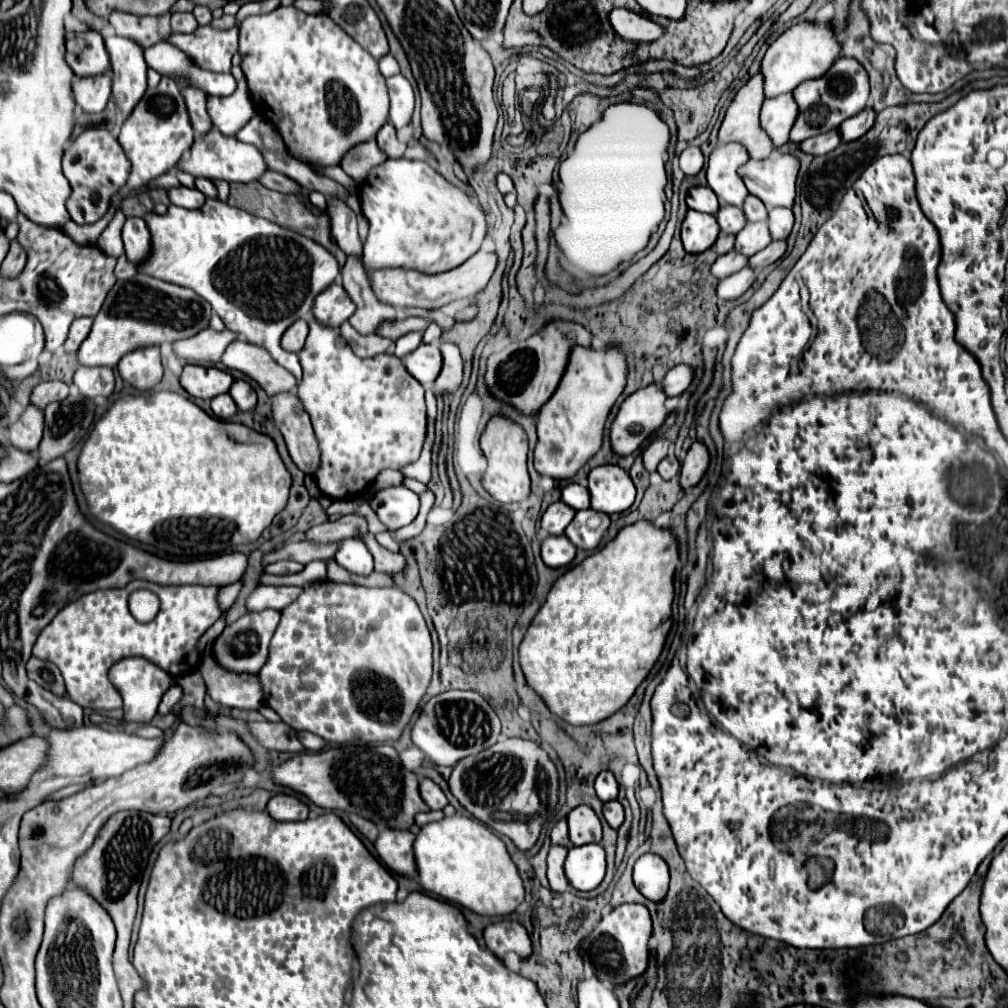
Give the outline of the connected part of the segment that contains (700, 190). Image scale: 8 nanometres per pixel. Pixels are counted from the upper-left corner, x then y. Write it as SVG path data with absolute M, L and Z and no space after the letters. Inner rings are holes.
M705 186L689 188L689 192L687 192L687 206L691 210L705 212L705 214L711 214L711 216L715 216L717 210L719 210L717 196L713 194L711 188L705 188Z

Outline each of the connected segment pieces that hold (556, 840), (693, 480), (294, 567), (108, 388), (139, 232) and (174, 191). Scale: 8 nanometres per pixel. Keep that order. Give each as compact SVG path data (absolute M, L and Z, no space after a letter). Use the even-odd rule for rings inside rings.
M559 820L553 828L551 828L551 842L553 844L561 844L561 846L569 846L569 836L567 836L567 820Z
M695 442L695 444L689 448L689 452L687 452L687 456L685 456L683 464L681 464L681 472L679 472L679 486L681 486L683 490L687 490L687 488L695 486L695 484L701 480L701 476L705 474L707 464L709 464L707 448L705 448L703 444Z
M281 560L281 562L265 566L267 574L295 574L295 572L301 572L301 570L303 570L303 564L291 562L291 560Z
M77 368L73 384L85 398L111 396L115 388L115 378L111 368Z
M127 218L123 226L123 244L127 260L141 266L151 256L151 234L143 218Z
M177 186L169 190L169 200L175 206L181 208L189 208L189 210L197 210L205 204L205 194L201 194L197 188L185 188L185 186Z

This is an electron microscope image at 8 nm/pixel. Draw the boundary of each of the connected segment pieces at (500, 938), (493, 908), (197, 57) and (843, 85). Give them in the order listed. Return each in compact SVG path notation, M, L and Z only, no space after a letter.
M499 920L489 924L485 928L485 942L487 948L499 958L509 950L517 952L521 958L525 958L531 952L529 934L525 926L515 920Z
M453 814L421 826L421 832L413 842L413 852L423 890L461 904L477 914L505 916L517 910L525 896L517 866L507 854L503 840L485 824L479 824L469 816Z
M199 26L191 34L171 32L165 42L181 48L199 68L227 74L231 58L237 52L237 28L221 32L211 26Z
M841 56L833 62L833 66L827 70L825 76L817 80L809 80L801 84L797 90L793 90L793 98L799 106L799 116L791 128L789 142L799 144L801 140L839 128L843 120L857 116L859 112L869 108L869 78L865 68L861 68L857 60Z

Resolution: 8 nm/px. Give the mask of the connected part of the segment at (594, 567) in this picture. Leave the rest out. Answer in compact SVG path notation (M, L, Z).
M631 524L605 548L587 556L555 580L519 644L519 664L525 680L543 698L551 714L571 726L593 726L627 704L657 662L671 628L673 572L677 560L677 542L667 530L653 524Z

